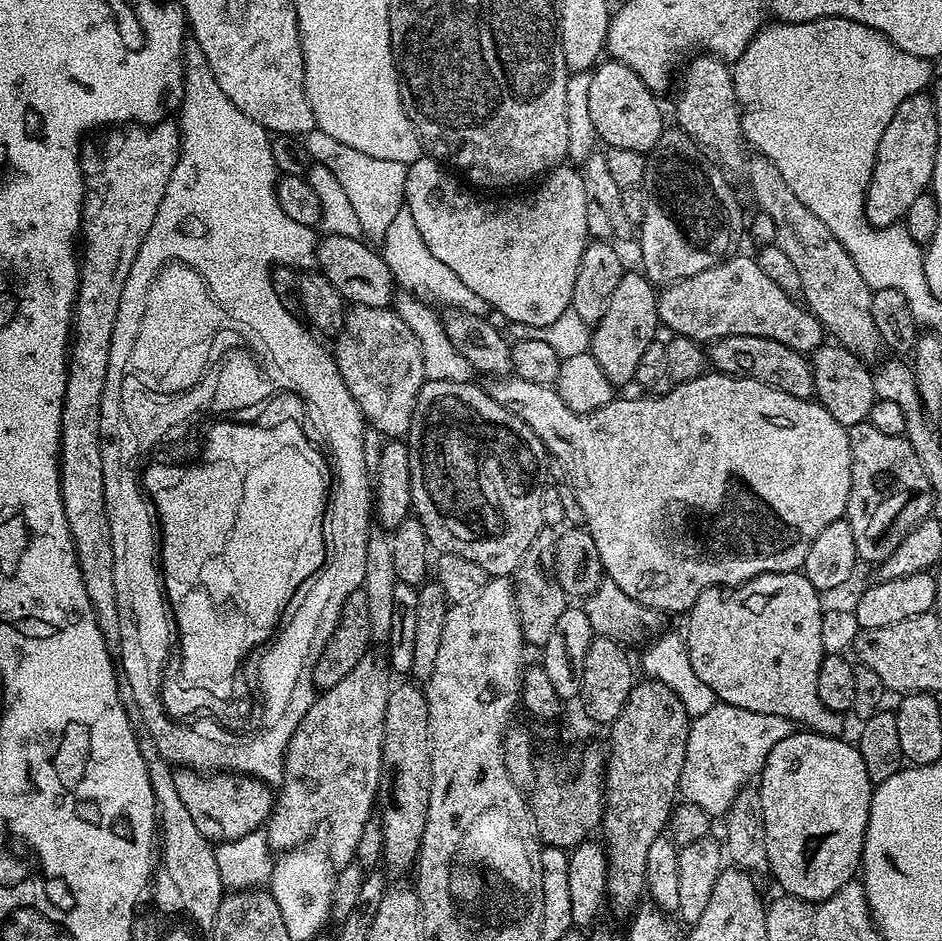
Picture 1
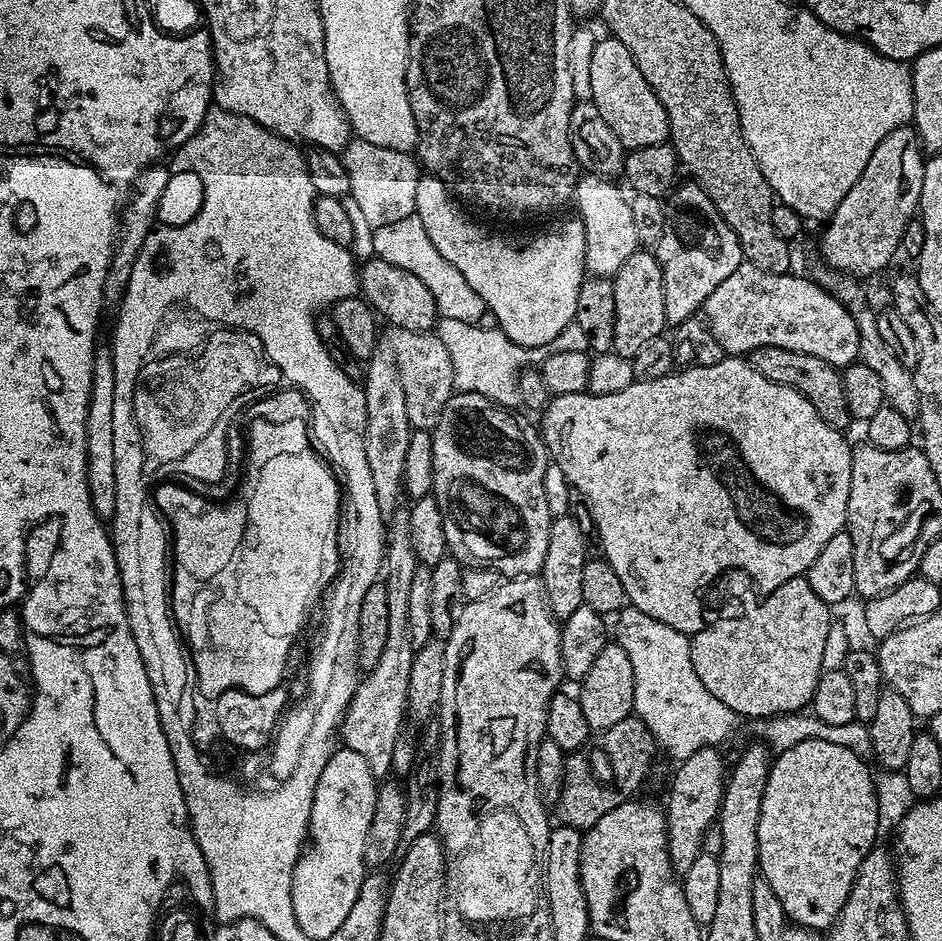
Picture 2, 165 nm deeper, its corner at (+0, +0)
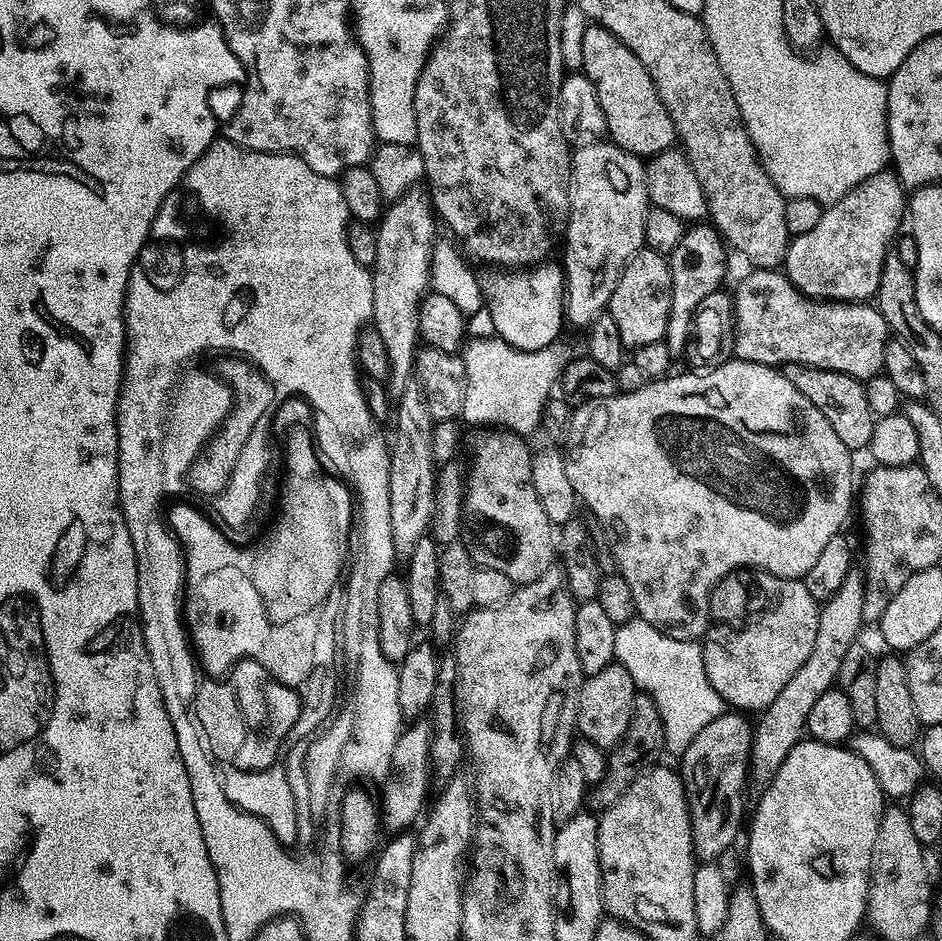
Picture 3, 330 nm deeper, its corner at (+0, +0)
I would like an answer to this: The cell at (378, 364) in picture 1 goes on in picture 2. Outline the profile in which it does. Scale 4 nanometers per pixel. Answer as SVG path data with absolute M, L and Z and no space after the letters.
M392 328L389 333L387 351L391 359L396 361L398 378L402 378L402 391L406 394L406 418L410 418L413 429L430 430L438 422L442 406L446 406L448 399L454 395L454 366L450 366L450 354L432 332Z

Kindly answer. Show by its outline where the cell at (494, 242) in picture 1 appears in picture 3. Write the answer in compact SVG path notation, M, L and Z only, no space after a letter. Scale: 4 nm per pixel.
M545 262L531 270L514 270L508 276L500 276L496 280L496 289L490 292L486 300L486 312L492 315L492 328L499 339L510 346L521 348L523 352L533 352L543 348L551 348L560 336L560 327L565 327L564 311L564 273L552 262Z

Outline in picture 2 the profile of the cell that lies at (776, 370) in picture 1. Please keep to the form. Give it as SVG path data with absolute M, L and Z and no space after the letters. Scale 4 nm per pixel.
M762 346L748 353L749 364L762 378L770 378L770 382L778 382L782 386L790 386L798 390L818 410L818 414L831 428L847 429L850 424L846 390L842 386L842 375L830 362L822 362L822 358L814 358L814 354L802 354L798 350L782 350L782 346Z

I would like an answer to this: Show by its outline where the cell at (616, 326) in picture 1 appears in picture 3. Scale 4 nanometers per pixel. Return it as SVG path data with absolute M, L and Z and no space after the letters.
M646 246L639 248L630 258L630 262L622 270L618 282L614 286L614 294L606 309L607 315L614 318L618 325L618 335L622 337L625 349L635 350L642 346L650 346L650 342L663 340L666 326L672 309L672 275L668 265L668 257L650 250Z

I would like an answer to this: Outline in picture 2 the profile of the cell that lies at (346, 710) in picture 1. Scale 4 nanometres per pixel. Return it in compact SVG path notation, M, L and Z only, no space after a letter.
M400 506L396 513L387 517L386 520L383 566L386 575L382 580L388 595L388 617L390 618L386 629L386 647L382 650L382 658L378 658L378 666L367 669L360 685L354 690L338 729L339 739L344 739L343 747L362 755L377 778L387 777L389 775L387 772L393 771L394 746L405 727L410 666L414 663L414 654L417 650L410 642L408 595L410 595L414 570L417 566L414 546L410 546L410 514L407 507Z

